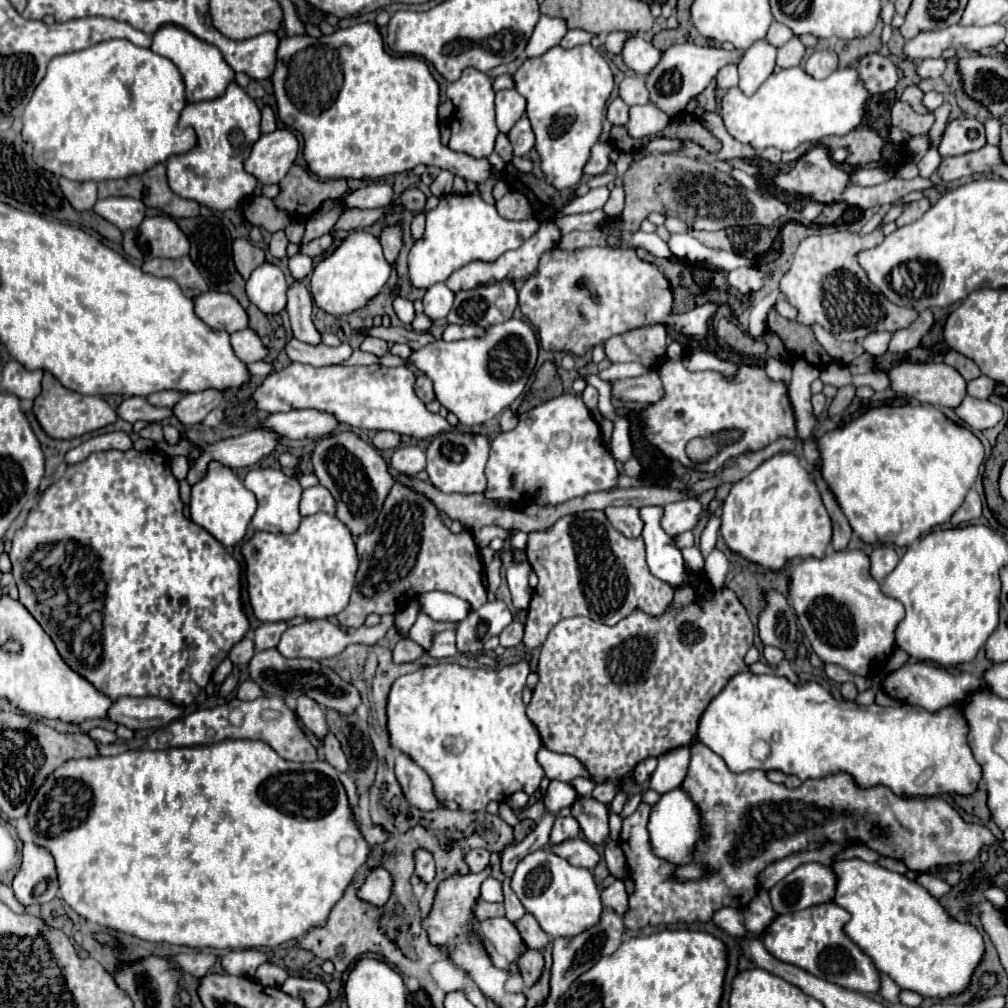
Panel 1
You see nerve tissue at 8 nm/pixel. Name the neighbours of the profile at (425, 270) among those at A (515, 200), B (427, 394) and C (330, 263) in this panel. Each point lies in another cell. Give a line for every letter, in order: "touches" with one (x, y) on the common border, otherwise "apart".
A: touches (509, 218)
B: apart
C: apart

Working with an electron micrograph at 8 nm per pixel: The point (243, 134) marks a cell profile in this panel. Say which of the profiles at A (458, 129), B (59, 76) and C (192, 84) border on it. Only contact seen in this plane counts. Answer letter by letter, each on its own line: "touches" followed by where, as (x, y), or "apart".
A: apart
B: touches (189, 150)
C: touches (213, 98)

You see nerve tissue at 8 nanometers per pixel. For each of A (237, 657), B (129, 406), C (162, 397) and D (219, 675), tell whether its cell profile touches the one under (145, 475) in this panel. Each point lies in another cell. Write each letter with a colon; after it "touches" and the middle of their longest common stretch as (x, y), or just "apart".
A: touches (236, 642)
B: apart
C: apart
D: touches (217, 666)

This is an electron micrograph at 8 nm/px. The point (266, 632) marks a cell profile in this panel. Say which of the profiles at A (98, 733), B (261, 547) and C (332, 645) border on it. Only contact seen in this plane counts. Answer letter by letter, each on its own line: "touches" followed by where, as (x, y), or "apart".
A: apart
B: touches (275, 621)
C: touches (280, 636)

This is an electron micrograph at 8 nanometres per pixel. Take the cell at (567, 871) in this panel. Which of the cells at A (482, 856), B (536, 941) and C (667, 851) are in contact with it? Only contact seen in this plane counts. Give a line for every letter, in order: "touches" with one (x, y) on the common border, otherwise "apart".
A: apart
B: touches (539, 924)
C: apart

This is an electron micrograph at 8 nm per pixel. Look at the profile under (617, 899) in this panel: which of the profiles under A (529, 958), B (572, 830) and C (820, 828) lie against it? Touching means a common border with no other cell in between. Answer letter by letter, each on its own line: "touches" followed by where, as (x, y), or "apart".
A: apart
B: apart
C: touches (628, 906)

